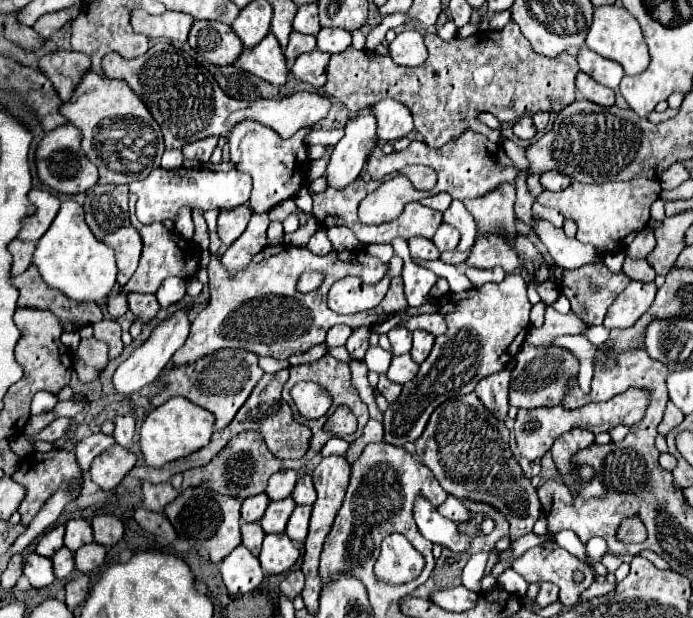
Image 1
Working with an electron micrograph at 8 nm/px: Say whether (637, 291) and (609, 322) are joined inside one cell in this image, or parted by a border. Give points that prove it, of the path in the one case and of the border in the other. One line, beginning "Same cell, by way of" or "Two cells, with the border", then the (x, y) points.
Same cell, by way of (629, 310)

